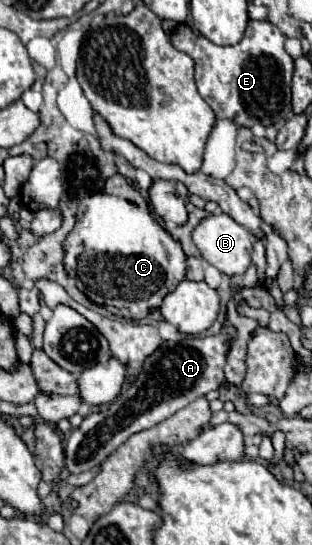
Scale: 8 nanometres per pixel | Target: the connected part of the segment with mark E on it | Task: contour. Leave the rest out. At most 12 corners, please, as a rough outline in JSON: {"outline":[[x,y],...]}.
{"outline":[[249,20],[217,46],[179,24],[173,46],[195,60],[216,117],[283,126],[293,116],[287,36]]}

